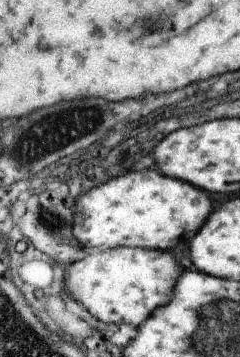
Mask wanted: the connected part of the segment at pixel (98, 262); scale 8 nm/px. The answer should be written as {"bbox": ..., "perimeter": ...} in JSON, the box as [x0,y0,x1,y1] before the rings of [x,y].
{"bbox":[66,247,184,326],"perimeter":[[[122,247],[101,250],[98,253],[87,254],[86,258],[73,262],[66,273],[66,290],[79,304],[96,316],[98,320],[116,326],[126,322],[141,325],[153,311],[166,306],[173,297],[174,285],[184,272],[170,251],[142,250],[142,247]]]}

